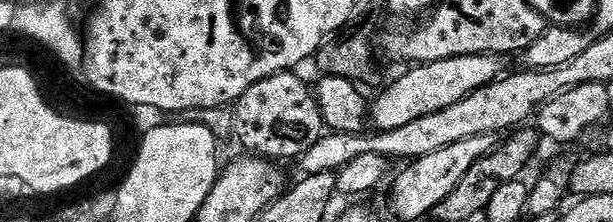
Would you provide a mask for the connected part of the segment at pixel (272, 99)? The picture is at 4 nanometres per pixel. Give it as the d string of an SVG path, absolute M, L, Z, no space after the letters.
M297 71L278 72L256 82L236 102L233 135L238 135L247 153L275 162L301 158L324 135L324 125L315 89L298 77Z

